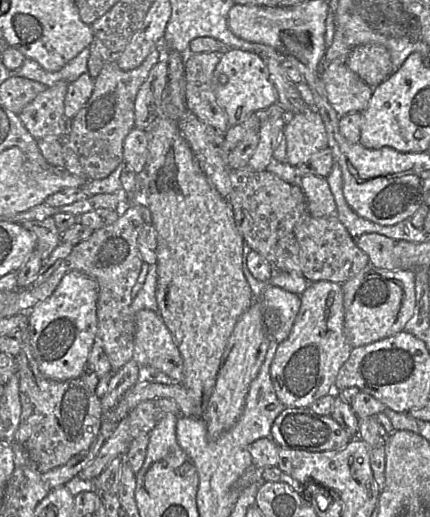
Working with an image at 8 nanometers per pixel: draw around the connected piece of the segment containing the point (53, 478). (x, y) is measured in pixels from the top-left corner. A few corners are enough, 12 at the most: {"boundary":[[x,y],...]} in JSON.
{"boundary":[[98,433],[88,449],[42,473],[51,490],[65,485],[97,456],[109,438]]}

